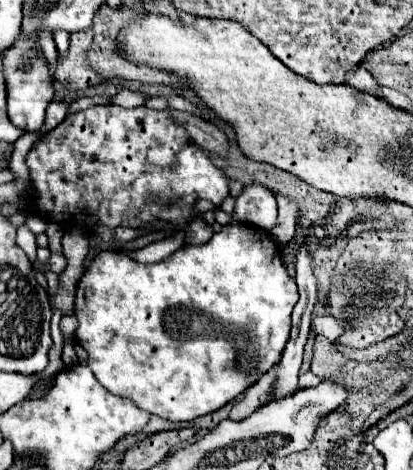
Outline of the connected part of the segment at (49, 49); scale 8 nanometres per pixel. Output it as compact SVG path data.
M43 34L41 36L41 46L43 46L43 56L45 56L47 64L49 64L49 70L53 70L57 66L57 48L55 48L53 38L49 38L49 36Z

